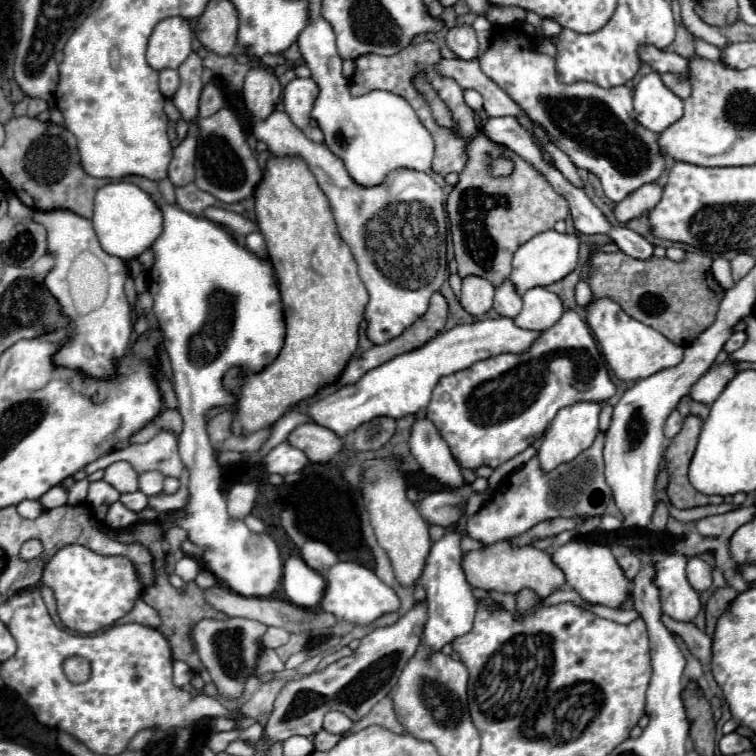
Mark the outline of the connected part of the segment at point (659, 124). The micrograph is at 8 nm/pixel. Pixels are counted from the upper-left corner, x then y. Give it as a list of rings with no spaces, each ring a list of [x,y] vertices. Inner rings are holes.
[[[650,73],[634,89],[634,111],[642,127],[662,133],[682,117],[684,101],[662,83],[658,73]]]

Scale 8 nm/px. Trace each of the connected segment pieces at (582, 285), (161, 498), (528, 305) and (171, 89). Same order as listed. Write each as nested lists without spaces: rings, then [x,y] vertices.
[[[580,281],[580,283],[576,285],[576,303],[578,303],[578,307],[580,307],[582,311],[592,303],[592,293],[590,293],[588,281]]]
[[[182,481],[182,487],[174,495],[160,493],[158,497],[150,497],[148,507],[156,513],[174,513],[180,511],[186,505],[186,501],[188,501],[188,489],[186,489],[186,481]]]
[[[544,287],[528,289],[524,295],[524,307],[514,317],[514,323],[522,329],[530,331],[546,331],[550,329],[564,313],[564,305],[558,295],[546,291]]]
[[[162,69],[160,71],[160,91],[164,93],[164,97],[172,97],[172,93],[176,93],[178,89],[178,71],[176,69]]]

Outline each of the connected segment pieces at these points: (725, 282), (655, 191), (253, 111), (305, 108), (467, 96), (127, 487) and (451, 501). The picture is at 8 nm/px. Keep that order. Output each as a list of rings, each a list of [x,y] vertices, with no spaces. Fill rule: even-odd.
[[[718,257],[714,259],[712,263],[712,273],[714,273],[714,279],[722,285],[722,289],[730,289],[734,285],[732,277],[730,277],[730,261]]]
[[[646,183],[640,189],[632,191],[628,197],[624,197],[620,203],[616,203],[614,215],[620,223],[626,223],[650,211],[660,201],[660,197],[662,197],[662,187],[658,183]]]
[[[254,67],[246,75],[244,103],[246,103],[248,113],[254,119],[258,119],[258,121],[268,119],[280,101],[280,93],[282,93],[282,87],[280,87],[278,77],[274,73]]]
[[[296,77],[294,81],[290,81],[284,89],[284,109],[290,115],[292,123],[304,131],[304,135],[314,141],[314,143],[322,143],[324,141],[324,133],[320,129],[310,127],[310,109],[314,105],[318,97],[318,85],[312,79],[300,79]]]
[[[466,89],[464,91],[464,101],[472,111],[480,111],[482,109],[482,95],[474,89]]]
[[[118,461],[104,471],[104,481],[116,487],[120,493],[134,493],[138,491],[138,473],[126,461]]]
[[[436,491],[430,493],[428,497],[424,497],[422,501],[416,503],[416,509],[420,511],[420,515],[430,523],[430,525],[442,525],[446,527],[448,523],[452,523],[454,519],[458,519],[458,503],[460,503],[462,495],[452,493],[452,491]]]

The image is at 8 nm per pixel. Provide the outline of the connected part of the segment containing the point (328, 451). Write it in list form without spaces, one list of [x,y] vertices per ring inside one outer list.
[[[316,423],[298,425],[290,433],[288,441],[290,445],[296,445],[296,449],[304,451],[312,463],[328,463],[344,449],[344,439]]]

